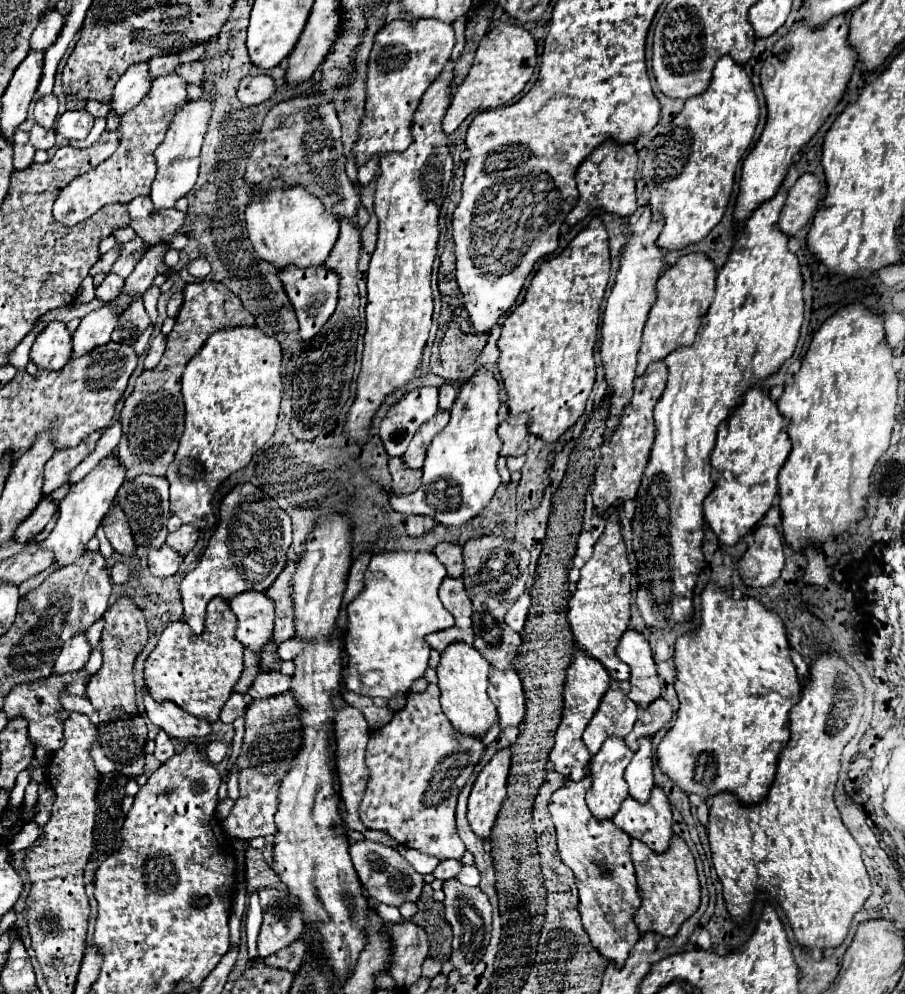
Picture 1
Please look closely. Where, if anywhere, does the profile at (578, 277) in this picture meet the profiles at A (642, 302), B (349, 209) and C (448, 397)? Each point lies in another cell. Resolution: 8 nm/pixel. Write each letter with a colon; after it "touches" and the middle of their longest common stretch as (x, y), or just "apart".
A: touches (598, 329)
B: apart
C: apart

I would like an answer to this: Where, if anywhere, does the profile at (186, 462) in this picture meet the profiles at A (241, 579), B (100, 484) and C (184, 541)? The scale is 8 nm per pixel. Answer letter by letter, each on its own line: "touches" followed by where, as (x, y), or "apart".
A: touches (216, 519)
B: apart
C: touches (192, 525)

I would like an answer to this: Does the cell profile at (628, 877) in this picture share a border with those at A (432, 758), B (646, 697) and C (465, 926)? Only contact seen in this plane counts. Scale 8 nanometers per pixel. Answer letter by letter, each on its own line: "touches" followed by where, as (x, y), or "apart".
A: apart
B: apart
C: apart

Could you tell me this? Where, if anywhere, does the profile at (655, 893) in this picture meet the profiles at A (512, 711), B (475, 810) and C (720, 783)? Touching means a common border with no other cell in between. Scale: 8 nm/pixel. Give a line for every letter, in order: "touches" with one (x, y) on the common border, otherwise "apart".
A: apart
B: apart
C: apart

